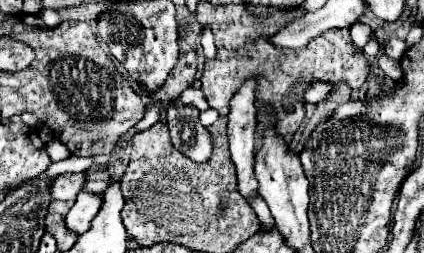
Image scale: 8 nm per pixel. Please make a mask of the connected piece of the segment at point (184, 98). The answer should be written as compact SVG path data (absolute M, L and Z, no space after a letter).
M186 89L186 91L182 91L182 93L172 101L174 107L184 107L184 105L188 105L188 103L194 105L194 107L198 107L200 111L208 109L208 103L206 103L206 99L204 99L204 95L202 95L200 89Z

